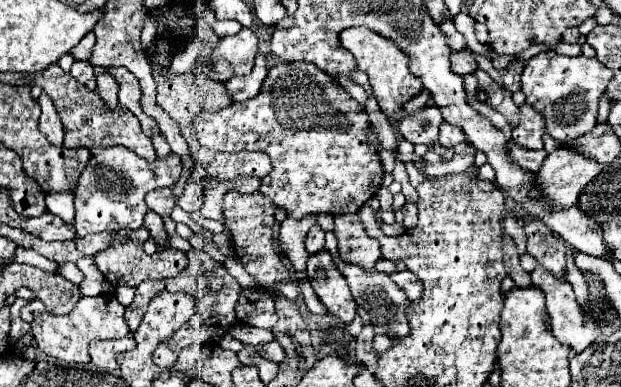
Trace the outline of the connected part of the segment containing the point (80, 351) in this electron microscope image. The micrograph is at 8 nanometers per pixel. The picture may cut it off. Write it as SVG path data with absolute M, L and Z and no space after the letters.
M100 294L94 298L82 298L76 308L66 316L54 316L54 314L42 314L36 316L36 320L30 324L32 336L36 340L36 346L52 356L60 358L68 364L86 364L90 362L88 344L90 340L110 340L110 338L126 338L130 336L130 328L124 320L124 306L116 300L114 294Z

